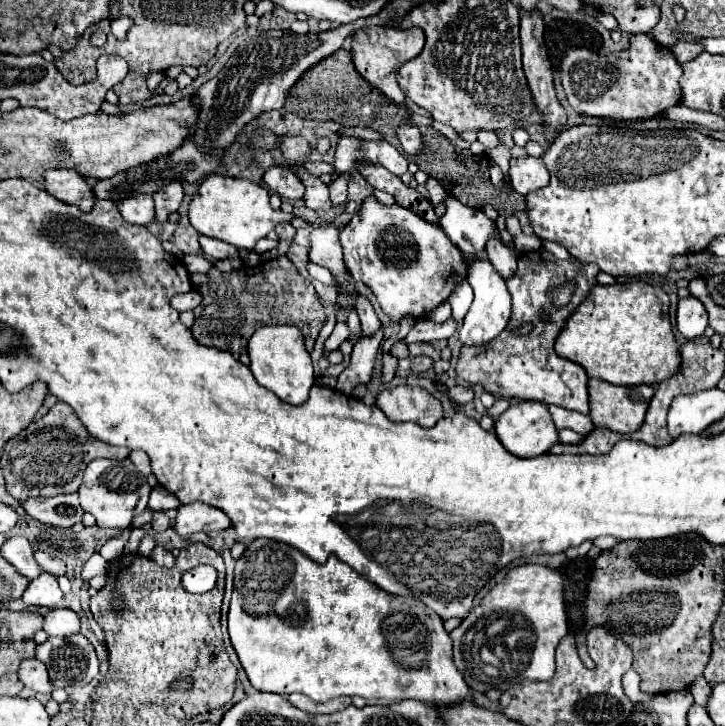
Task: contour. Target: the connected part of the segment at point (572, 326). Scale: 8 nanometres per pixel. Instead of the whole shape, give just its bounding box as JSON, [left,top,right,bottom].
[556,281,678,385]

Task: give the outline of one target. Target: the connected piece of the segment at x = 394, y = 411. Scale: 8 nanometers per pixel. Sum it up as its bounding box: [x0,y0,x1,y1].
[376,387,442,427]

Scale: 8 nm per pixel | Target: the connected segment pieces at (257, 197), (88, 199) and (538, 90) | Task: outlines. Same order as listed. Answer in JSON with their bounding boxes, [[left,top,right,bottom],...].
[[188,173,292,251],[44,169,94,213],[520,11,566,143]]

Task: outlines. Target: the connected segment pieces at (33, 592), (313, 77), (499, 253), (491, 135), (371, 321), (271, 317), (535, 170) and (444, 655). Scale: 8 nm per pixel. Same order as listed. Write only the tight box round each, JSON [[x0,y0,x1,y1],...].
[[22,573,62,607],[286,49,410,147],[486,241,518,279],[476,129,498,151],[354,295,382,335],[192,255,326,355],[508,157,550,195],[228,539,470,705]]

